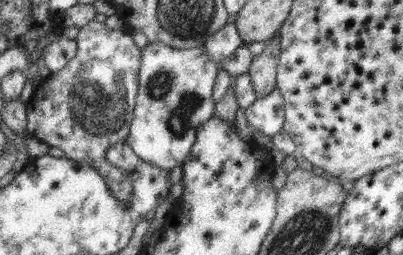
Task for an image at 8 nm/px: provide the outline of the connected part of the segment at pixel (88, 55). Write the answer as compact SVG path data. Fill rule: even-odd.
M92 20L84 27L79 28L76 38L76 57L61 71L53 72L36 86L30 100L26 103L26 133L29 137L40 140L50 147L56 147L65 153L65 158L94 167L105 180L105 184L114 193L114 196L128 205L128 197L132 194L132 181L128 175L109 163L107 151L118 144L125 142L129 136L130 125L133 119L133 108L137 89L139 89L139 67L141 67L142 51L135 45L127 28L109 29L106 23Z

